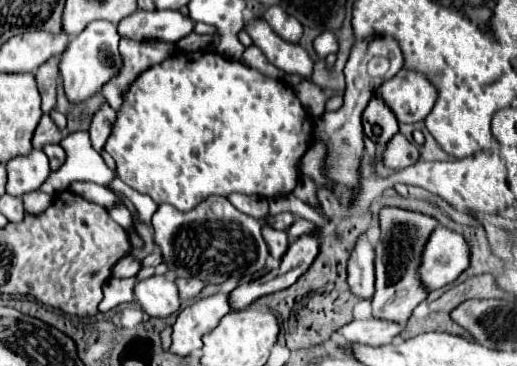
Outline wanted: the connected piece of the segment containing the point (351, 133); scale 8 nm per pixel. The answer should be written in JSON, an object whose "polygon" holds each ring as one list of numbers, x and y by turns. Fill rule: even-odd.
{"polygon":[[370,36,366,40,360,40,354,44,352,52,350,52,350,58,346,62,346,68,344,68,344,74,346,74,346,94,344,94,344,106,336,112,326,112,322,114,318,120,316,120,316,138,318,140,324,140,328,150,330,150,330,156,328,156,328,176,336,182,336,188,334,188,334,194,346,202,350,192,352,192,352,182,358,180,358,174,360,174,360,158,364,154,364,130,362,130,362,112,366,108,366,104,370,102,370,98,374,96,376,88,386,80,386,78,392,78,400,68,404,66,404,56,402,56,402,50,398,48,398,42,392,38,392,36],[374,56,384,56,390,60,390,68,386,72,386,76,382,78,372,78,366,70,368,62,374,58]]}

